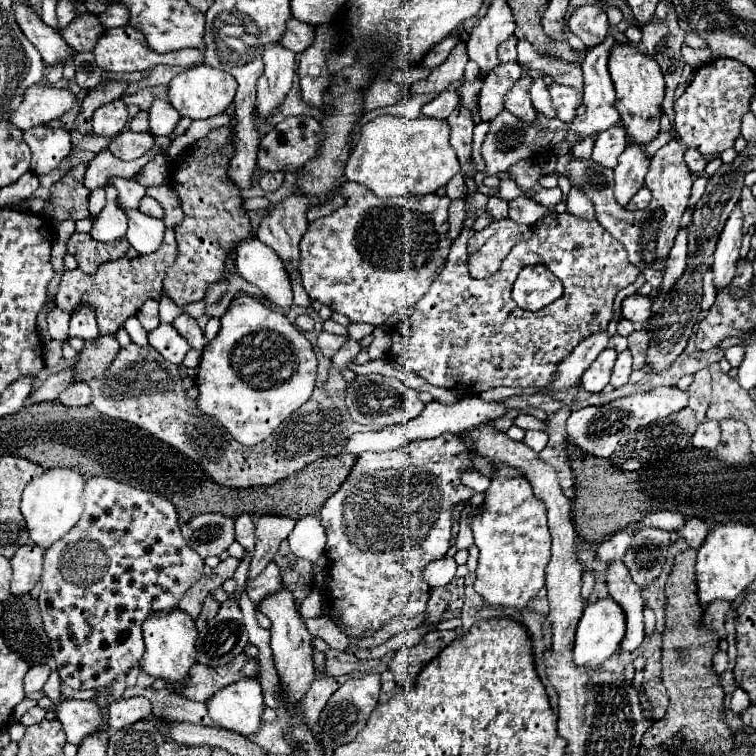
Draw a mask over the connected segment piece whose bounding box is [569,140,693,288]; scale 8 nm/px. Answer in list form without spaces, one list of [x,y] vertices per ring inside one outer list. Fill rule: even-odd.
[[[673,140],[655,152],[649,172],[647,172],[647,178],[645,178],[645,184],[651,190],[653,198],[651,198],[651,204],[643,212],[627,212],[627,210],[619,208],[619,204],[615,204],[613,182],[611,182],[613,170],[603,168],[593,162],[581,162],[575,158],[571,160],[569,170],[571,170],[573,186],[579,188],[595,204],[599,224],[603,228],[607,228],[613,234],[613,238],[617,238],[625,246],[625,250],[629,254],[629,262],[641,270],[645,280],[653,288],[661,288],[663,274],[665,274],[663,260],[669,256],[669,250],[673,248],[673,242],[675,242],[675,236],[679,230],[679,220],[681,220],[683,212],[687,210],[689,198],[691,198],[693,174],[685,166],[683,146],[677,140]]]

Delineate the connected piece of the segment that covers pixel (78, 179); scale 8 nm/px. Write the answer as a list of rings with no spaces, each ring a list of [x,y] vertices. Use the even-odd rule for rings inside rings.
[[[79,164],[73,170],[69,170],[57,184],[51,186],[51,196],[45,200],[45,208],[41,212],[45,218],[53,222],[77,222],[89,216],[89,190],[83,186],[85,170],[87,164]]]

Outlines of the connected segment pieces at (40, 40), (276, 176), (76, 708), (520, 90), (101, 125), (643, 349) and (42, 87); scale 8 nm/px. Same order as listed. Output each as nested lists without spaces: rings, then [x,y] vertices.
[[[13,2],[13,14],[15,14],[15,20],[17,20],[21,32],[43,56],[43,62],[53,66],[57,60],[65,62],[67,56],[73,54],[73,50],[67,46],[67,42],[61,38],[61,34],[57,30],[49,28],[31,6]]]
[[[267,172],[267,174],[259,180],[259,184],[261,184],[261,188],[263,188],[265,192],[275,192],[275,190],[283,184],[283,178],[285,178],[285,172]]]
[[[61,700],[57,706],[57,718],[63,724],[67,742],[77,746],[87,734],[93,734],[103,726],[103,710],[95,700]]]
[[[521,76],[513,88],[509,90],[509,94],[505,96],[505,108],[515,114],[517,118],[521,118],[523,122],[535,122],[535,108],[531,104],[531,94],[529,94],[529,88],[533,84],[533,78],[531,76]]]
[[[113,100],[95,110],[93,132],[105,138],[115,138],[117,134],[123,132],[123,128],[127,126],[127,120],[129,120],[129,114],[123,100]]]
[[[645,330],[633,332],[629,338],[629,350],[633,354],[633,368],[639,370],[639,366],[645,366],[645,354],[647,354],[647,344],[649,344],[649,336]]]
[[[39,82],[37,86],[29,86],[29,92],[25,92],[21,106],[9,114],[9,122],[13,122],[13,126],[19,130],[29,130],[33,126],[61,118],[73,106],[73,102],[73,92]]]

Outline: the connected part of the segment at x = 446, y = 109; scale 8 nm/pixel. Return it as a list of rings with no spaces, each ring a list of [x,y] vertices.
[[[441,92],[435,100],[427,102],[421,112],[423,112],[423,116],[445,120],[445,118],[449,118],[449,114],[455,110],[457,104],[459,104],[459,94],[457,92]]]

